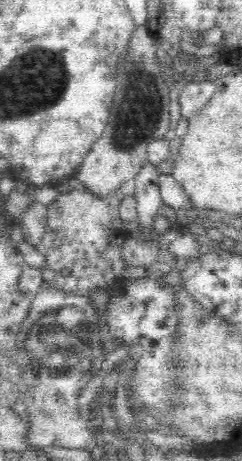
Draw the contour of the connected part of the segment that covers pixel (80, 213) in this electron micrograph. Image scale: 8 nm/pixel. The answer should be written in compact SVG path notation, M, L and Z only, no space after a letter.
M78 186L68 194L60 194L47 206L47 222L42 240L35 249L44 256L47 267L54 272L56 286L64 292L86 295L95 288L107 287L122 279L126 268L122 258L122 243L128 238L119 206L126 195L120 188L99 198Z

